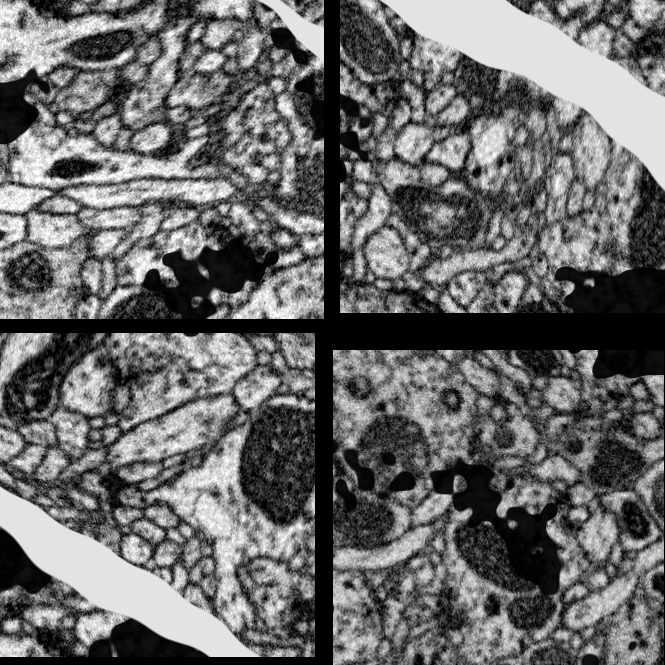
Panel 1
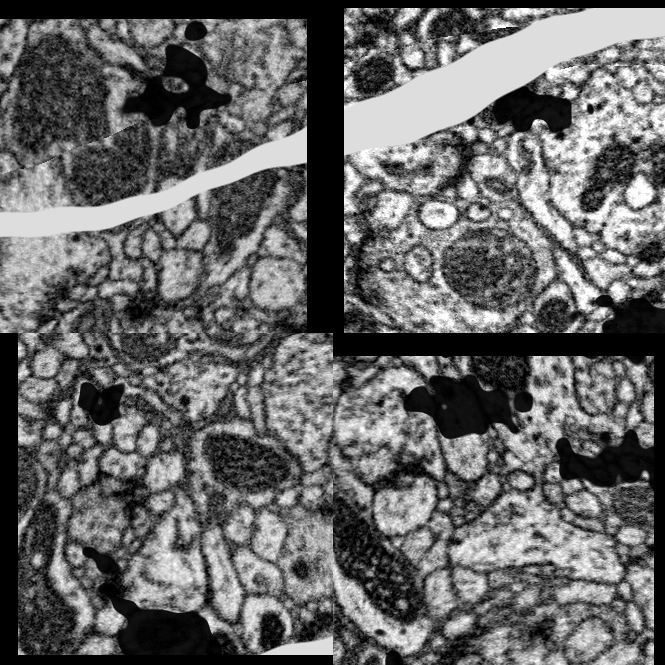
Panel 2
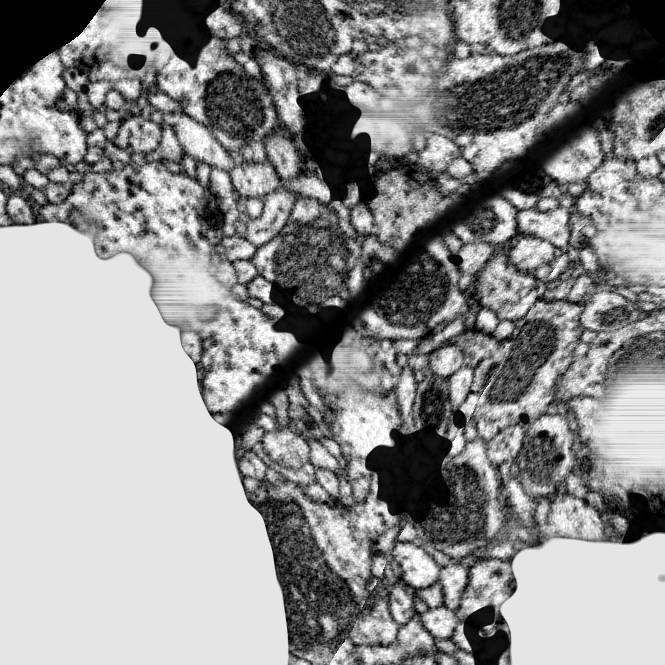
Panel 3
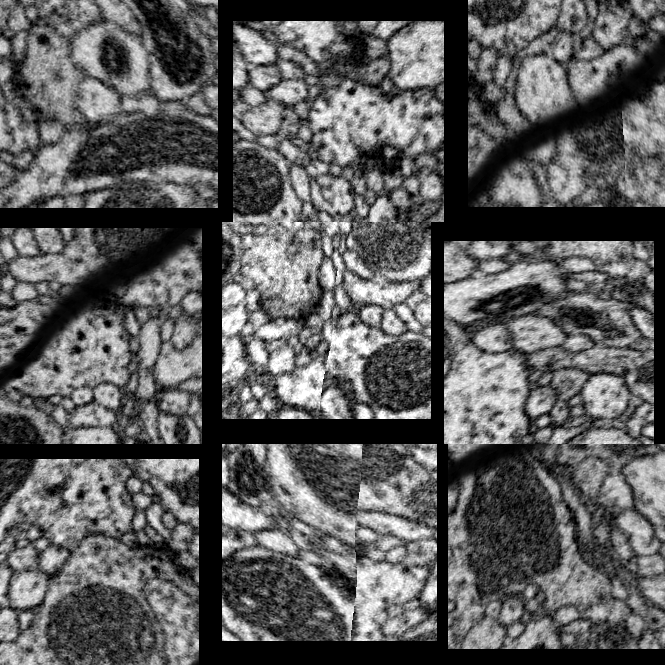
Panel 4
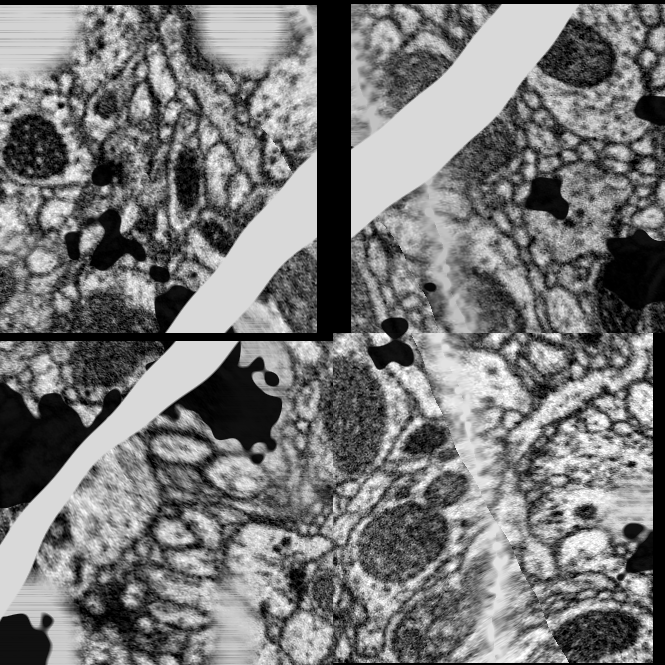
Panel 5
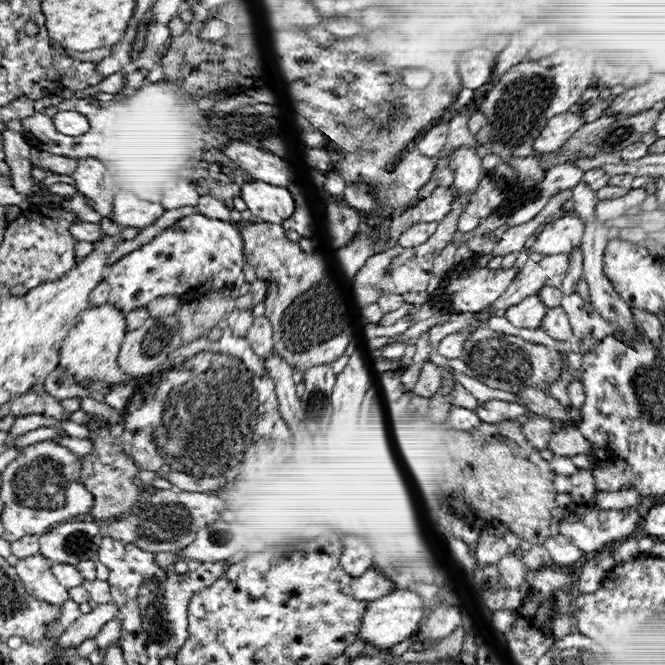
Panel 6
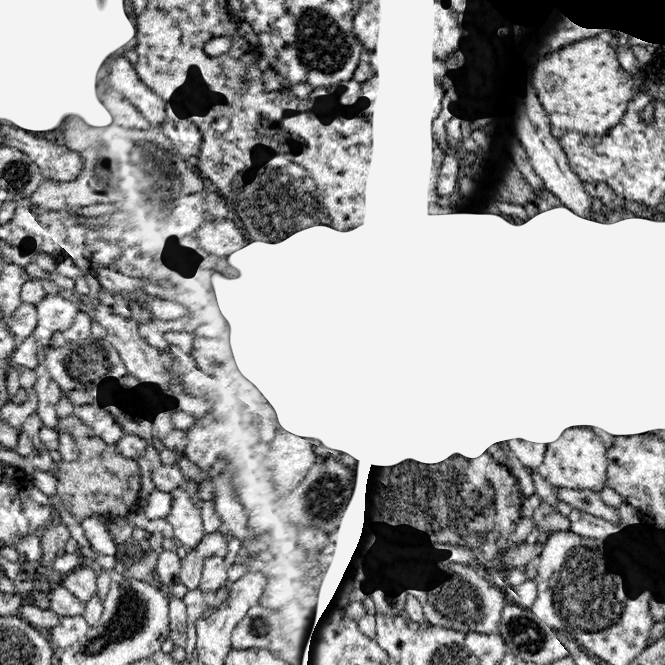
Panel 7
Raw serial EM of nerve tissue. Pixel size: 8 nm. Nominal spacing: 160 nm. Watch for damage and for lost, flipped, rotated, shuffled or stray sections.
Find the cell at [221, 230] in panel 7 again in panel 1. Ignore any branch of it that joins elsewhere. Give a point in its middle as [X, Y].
[1, 444]

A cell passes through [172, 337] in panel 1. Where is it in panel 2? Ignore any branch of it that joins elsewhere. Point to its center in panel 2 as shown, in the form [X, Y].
[390, 424]

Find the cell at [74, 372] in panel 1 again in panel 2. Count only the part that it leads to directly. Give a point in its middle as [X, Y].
[396, 512]

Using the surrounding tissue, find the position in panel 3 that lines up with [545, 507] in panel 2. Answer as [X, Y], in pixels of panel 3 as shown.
[245, 323]

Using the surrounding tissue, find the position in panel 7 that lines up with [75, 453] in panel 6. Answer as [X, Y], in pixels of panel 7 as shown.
[561, 551]

